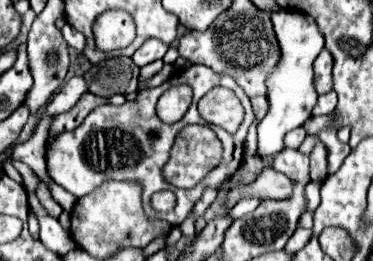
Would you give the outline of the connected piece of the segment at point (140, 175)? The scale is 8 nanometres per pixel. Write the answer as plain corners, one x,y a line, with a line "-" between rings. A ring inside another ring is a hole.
190,65
188,69
180,69
176,71
166,83
162,83
160,87
154,87
154,89
146,89
146,91
140,91
136,101
128,103
128,109
100,109
100,105
96,107
96,111
92,111
88,115
88,121
84,121
76,131
72,133
62,133
62,137
56,137
48,147
46,147
46,165
48,165
48,175
60,185
64,187
68,193
72,193
74,197
84,197
88,193
92,193
96,187
100,187
104,181
136,181
142,185
142,205
144,205
144,213
148,219
154,219
154,221
166,221
170,223
172,227
180,225
188,213
192,211
194,203
202,197
204,189
206,187
212,187
212,189
220,189
220,185
240,167
242,159
244,159
244,139
246,139
246,133
248,133
248,127
254,123
254,109
250,105
250,99
248,95
244,93
244,89
234,81
230,79
228,75
216,75
212,73
212,69
208,69
206,65
-
180,83
188,83
192,89
194,89
194,99
192,99
192,107
190,111
184,115
182,121
174,123
174,125
166,125
162,123
158,117
156,117
156,101
158,97
170,89
172,85
180,85
-
212,87
228,87
228,89
234,89
234,93
238,95
240,102
245,108
245,116
238,133
230,135
226,133
222,127
216,127
216,133
218,133
218,139
222,141
224,145
224,151
226,151
226,157
224,161
200,183
196,185
194,189
178,189
174,185
170,185
164,175
162,175
162,167
168,163
170,159
170,149
174,145
174,139
176,135
180,133
180,129
184,129
186,125
210,125
214,127
212,123
208,123
206,119
200,117
198,113
198,101
212,89
-
164,189
170,189
176,193
178,197
178,203
174,207
174,211
170,213
158,213
150,207
150,195
156,193
156,191
164,191

